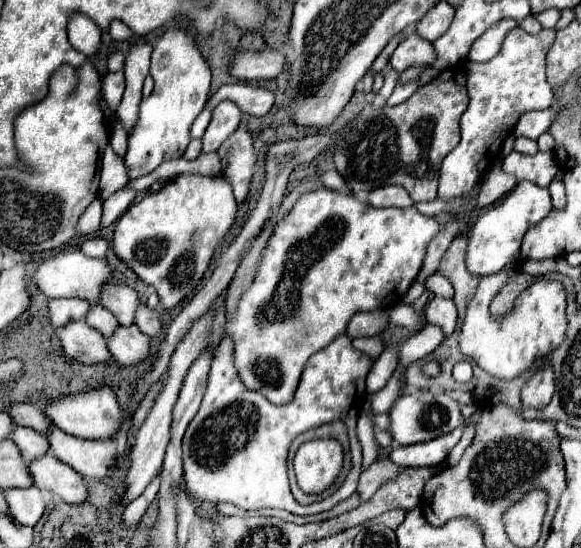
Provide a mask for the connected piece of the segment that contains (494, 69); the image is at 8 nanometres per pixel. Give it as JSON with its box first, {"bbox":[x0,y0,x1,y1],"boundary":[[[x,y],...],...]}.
{"bbox":[439,26,555,200],"boundary":[[[521,26],[507,32],[501,50],[489,62],[467,62],[469,106],[461,116],[461,142],[453,148],[439,170],[439,196],[451,200],[471,192],[473,184],[489,170],[501,144],[511,134],[519,116],[527,110],[545,110],[552,104],[552,88],[546,80],[546,56],[555,38],[553,30],[539,36],[527,34]]]}

